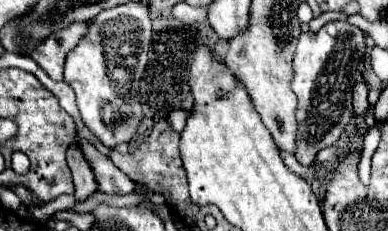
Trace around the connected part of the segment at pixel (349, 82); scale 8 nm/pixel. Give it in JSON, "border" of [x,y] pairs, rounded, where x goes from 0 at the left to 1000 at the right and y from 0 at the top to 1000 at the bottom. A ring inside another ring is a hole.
{"border":[[[884,87],[843,95],[822,139],[781,139],[755,260],[760,338],[750,390],[771,424],[771,667],[765,693],[796,719],[812,667],[879,597],[910,519],[910,372],[936,346],[936,294],[951,277],[951,147]]]}

